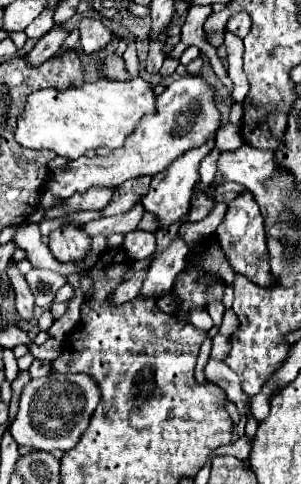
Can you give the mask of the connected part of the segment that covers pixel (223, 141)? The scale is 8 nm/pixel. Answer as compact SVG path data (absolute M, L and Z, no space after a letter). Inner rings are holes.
M227 124L222 126L215 137L214 149L223 151L236 150L244 144L240 126Z

